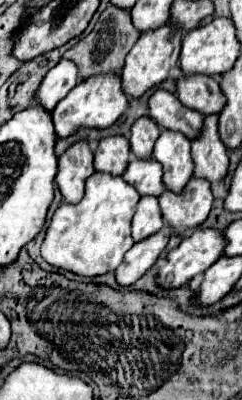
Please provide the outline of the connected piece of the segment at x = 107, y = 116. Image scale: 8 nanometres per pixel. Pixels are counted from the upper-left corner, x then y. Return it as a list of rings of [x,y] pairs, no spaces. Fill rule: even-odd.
[[[107,72],[107,74],[95,74],[79,82],[63,100],[53,110],[53,122],[55,122],[55,132],[57,138],[65,138],[73,134],[77,128],[107,128],[111,126],[127,108],[129,98],[123,90],[121,76]]]

